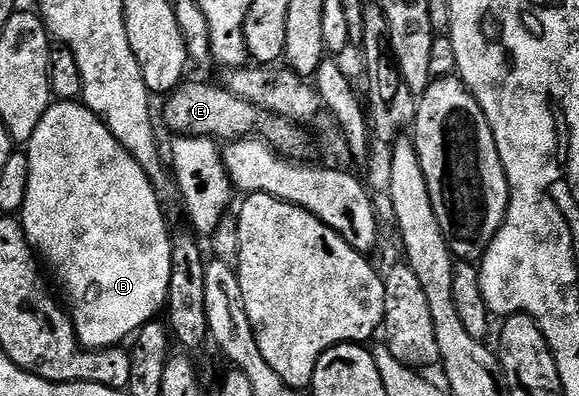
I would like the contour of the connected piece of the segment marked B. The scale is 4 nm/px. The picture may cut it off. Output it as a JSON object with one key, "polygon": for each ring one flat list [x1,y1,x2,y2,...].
{"polygon":[[52,103,46,114,41,118,37,130,33,130,33,138,25,146,25,151,29,162,29,186,21,209,21,223,23,232,27,235,27,242,41,257,42,263,44,265,47,263,55,271,55,276,59,279,59,284,63,287,64,294,71,299,69,315,71,323,75,326,75,336,80,345,88,350,111,350,114,344,121,343,126,336,128,338,134,337,140,328,152,323,158,317,155,315,158,312,160,315,167,303,169,278,171,277,171,241,173,232,172,229,167,229,167,220,163,217,164,205,159,199,158,192,149,182,143,167,119,145,117,138,113,138,111,131,82,103]]}

